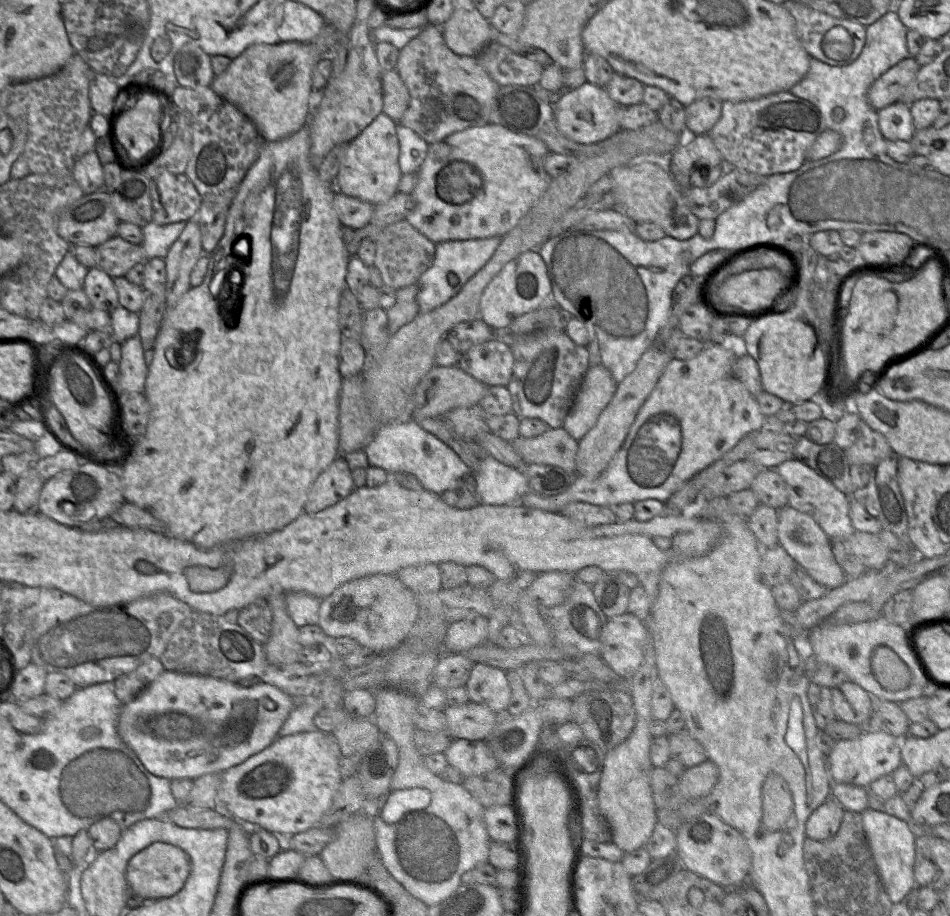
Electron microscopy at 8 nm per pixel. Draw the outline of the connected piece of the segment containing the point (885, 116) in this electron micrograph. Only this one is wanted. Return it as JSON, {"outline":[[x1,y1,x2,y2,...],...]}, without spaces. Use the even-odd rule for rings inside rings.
{"outline":[[897,101,877,113,877,121,883,137,889,141,909,141,915,129,910,112,910,106]]}

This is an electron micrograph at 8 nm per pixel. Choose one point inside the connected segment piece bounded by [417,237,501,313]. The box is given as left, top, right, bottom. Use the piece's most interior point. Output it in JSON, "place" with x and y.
{"place":[456,262]}

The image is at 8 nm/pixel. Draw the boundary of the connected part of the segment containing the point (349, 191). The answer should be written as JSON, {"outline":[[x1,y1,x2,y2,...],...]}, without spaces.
{"outline":[[381,113,349,143,334,182,337,191,373,206,387,202,397,193,402,173,396,125,395,121]]}

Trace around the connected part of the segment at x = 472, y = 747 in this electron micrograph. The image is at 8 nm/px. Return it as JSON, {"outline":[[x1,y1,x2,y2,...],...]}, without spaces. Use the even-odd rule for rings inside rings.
{"outline":[[452,740,444,751,447,762,464,777,477,776,501,768,486,741]]}

